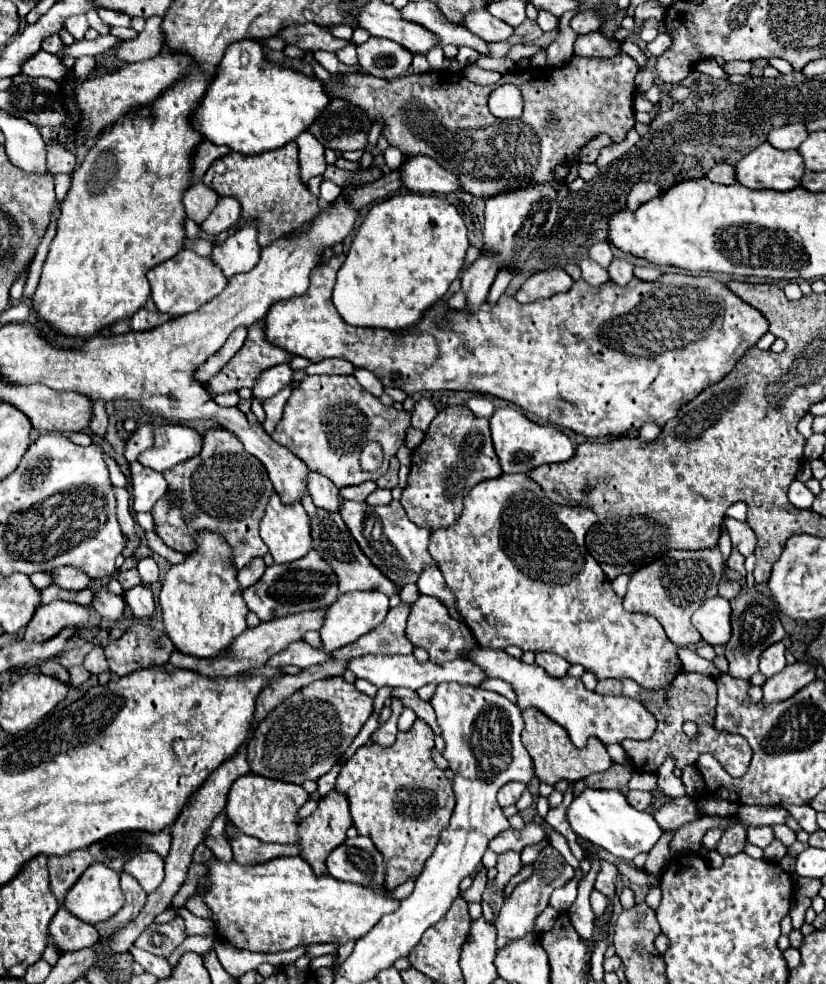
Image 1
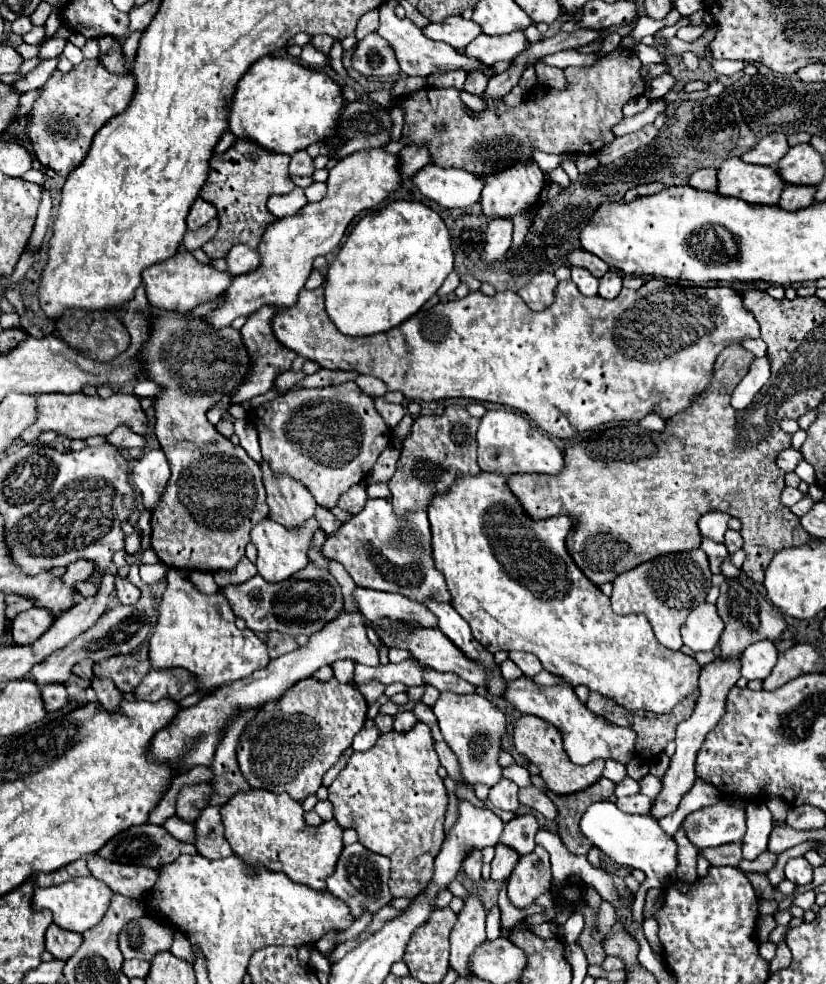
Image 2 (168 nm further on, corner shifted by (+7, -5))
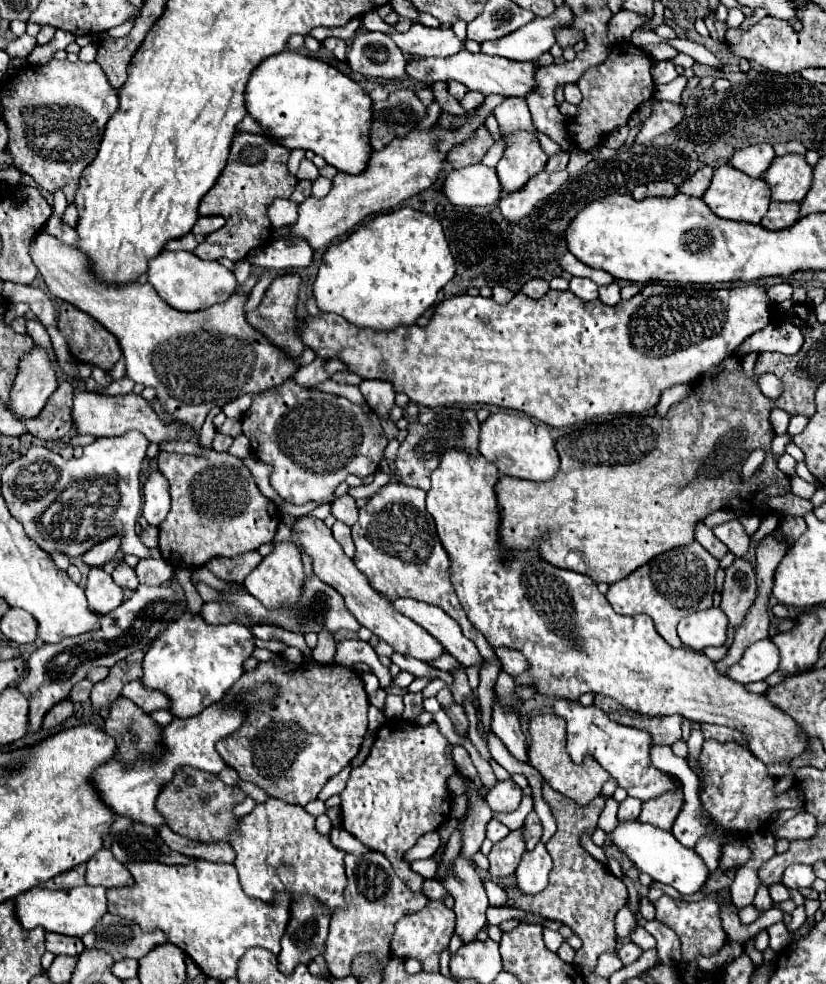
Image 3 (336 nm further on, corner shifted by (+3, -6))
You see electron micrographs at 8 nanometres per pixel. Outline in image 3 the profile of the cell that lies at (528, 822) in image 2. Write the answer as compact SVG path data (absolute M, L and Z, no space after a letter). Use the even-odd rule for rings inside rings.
M532 811L526 821L524 821L524 827L522 827L522 833L524 833L524 843L526 843L526 849L534 849L536 843L540 841L540 835L542 835L542 825L538 821L538 815Z

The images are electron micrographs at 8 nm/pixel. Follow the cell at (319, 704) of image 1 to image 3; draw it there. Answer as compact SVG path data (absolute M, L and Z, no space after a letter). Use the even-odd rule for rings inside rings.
M262 661L256 671L244 673L224 699L232 699L246 683L262 683L266 679L278 683L282 695L260 703L262 707L256 707L236 733L218 743L218 753L228 767L236 769L242 781L250 781L270 797L286 803L306 805L316 799L330 777L356 757L368 729L368 695L358 673L348 667L334 663L300 667L300 673L292 677L276 663Z

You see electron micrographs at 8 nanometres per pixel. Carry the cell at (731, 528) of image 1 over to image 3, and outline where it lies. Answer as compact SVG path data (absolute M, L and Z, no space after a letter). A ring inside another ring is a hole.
M728 521L724 525L718 525L714 529L714 535L736 555L736 557L744 557L750 549L750 537L746 535L746 531L742 529L740 521Z

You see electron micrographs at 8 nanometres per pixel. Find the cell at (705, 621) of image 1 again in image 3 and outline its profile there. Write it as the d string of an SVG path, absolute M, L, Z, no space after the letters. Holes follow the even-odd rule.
M710 607L682 619L678 623L678 635L686 647L694 651L702 651L706 647L724 645L726 627L728 627L728 619L722 613L722 609Z

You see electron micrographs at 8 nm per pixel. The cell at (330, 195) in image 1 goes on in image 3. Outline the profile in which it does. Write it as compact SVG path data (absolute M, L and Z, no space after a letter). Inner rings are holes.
M318 177L318 179L314 181L314 185L312 185L312 197L316 197L316 199L326 197L328 191L330 191L330 187L332 187L332 181L330 181L330 179Z

